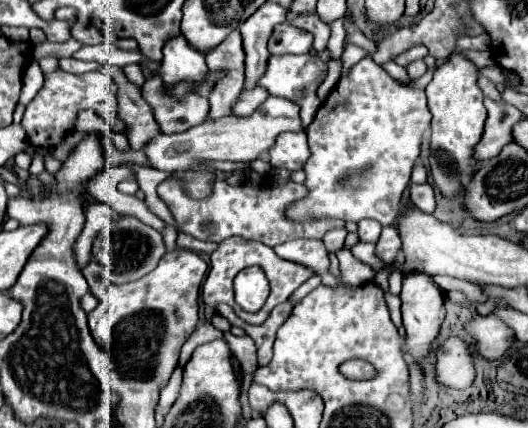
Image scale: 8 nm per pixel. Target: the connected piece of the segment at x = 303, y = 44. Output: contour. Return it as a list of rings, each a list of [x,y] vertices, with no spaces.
[[[281,23],[275,27],[269,39],[269,51],[271,55],[285,55],[285,53],[301,55],[301,53],[309,53],[311,43],[313,37],[307,31],[301,31],[289,23]]]

